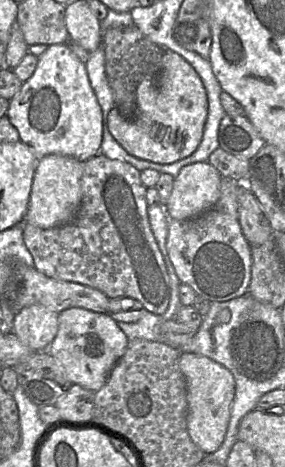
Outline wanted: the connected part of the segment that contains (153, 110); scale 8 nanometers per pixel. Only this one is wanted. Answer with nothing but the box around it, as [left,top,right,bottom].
[107,48,208,164]

